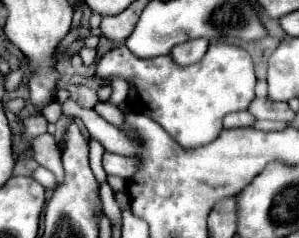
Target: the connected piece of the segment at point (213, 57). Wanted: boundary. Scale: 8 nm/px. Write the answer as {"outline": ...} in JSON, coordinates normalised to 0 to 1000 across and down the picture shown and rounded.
{"outline":[[[709,181],[676,256],[629,282],[595,282],[569,231],[468,248],[421,197],[388,197],[334,239],[321,265],[321,324],[348,340],[368,340],[368,324],[415,324],[441,374],[428,433],[468,475],[515,483],[515,508],[622,626],[716,592],[729,550],[742,550],[749,483],[823,458],[849,416],[856,357],[836,231],[763,181]]]}

